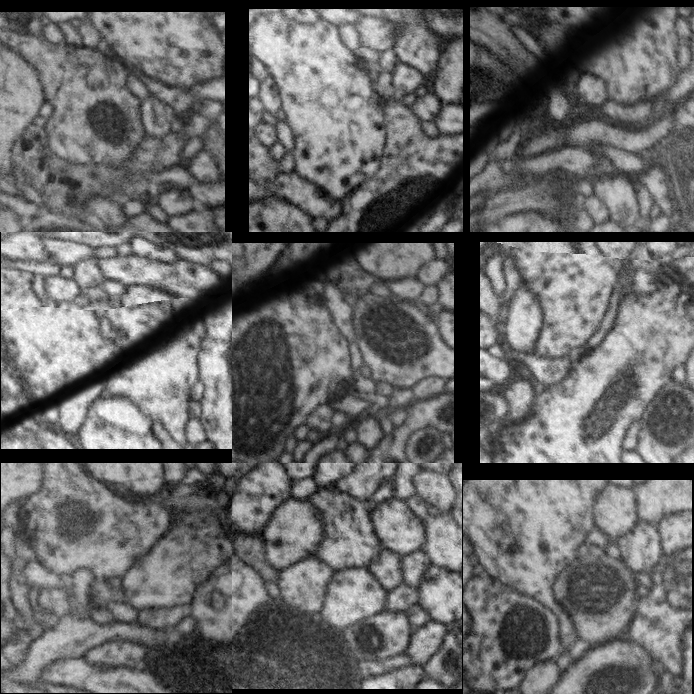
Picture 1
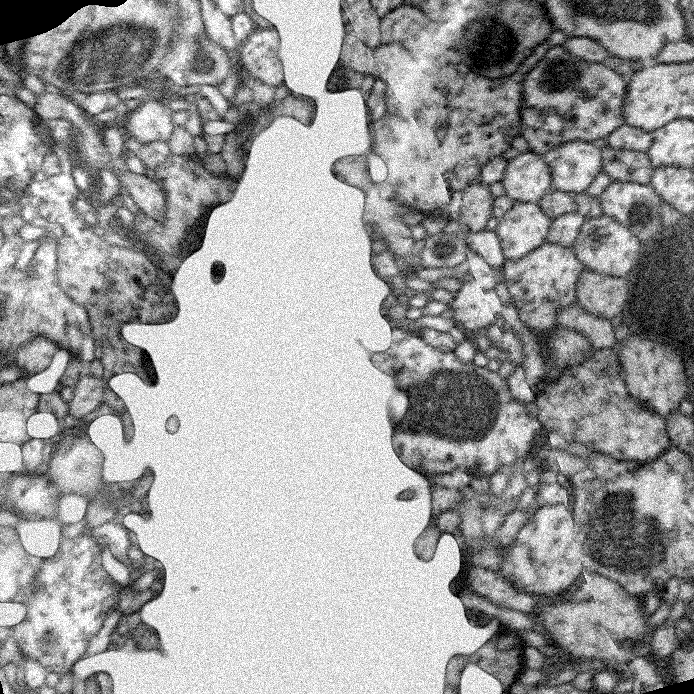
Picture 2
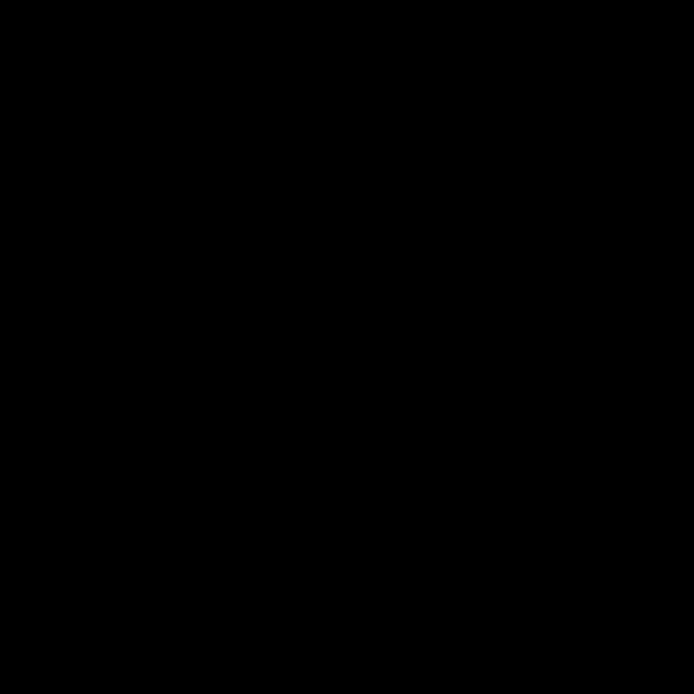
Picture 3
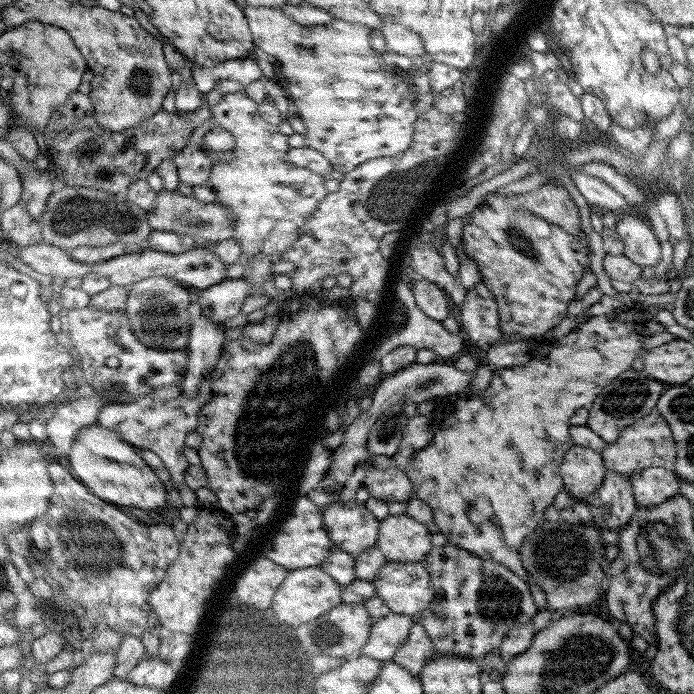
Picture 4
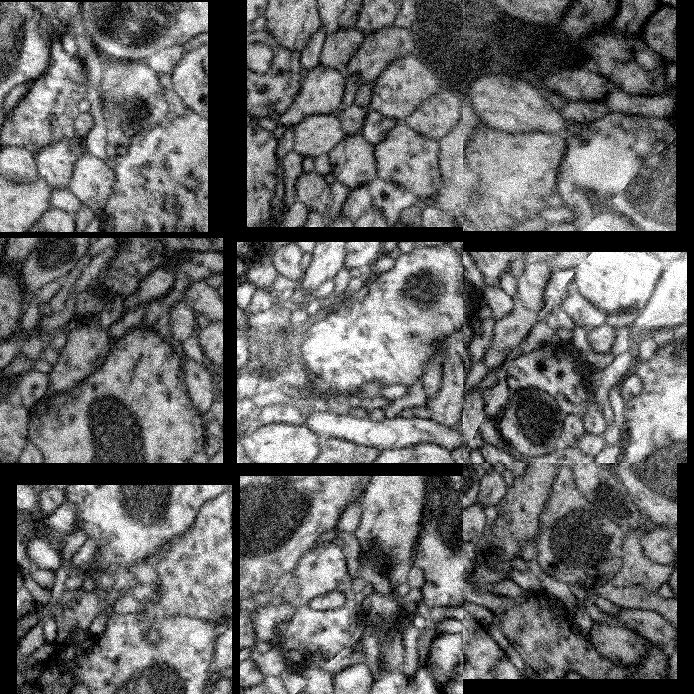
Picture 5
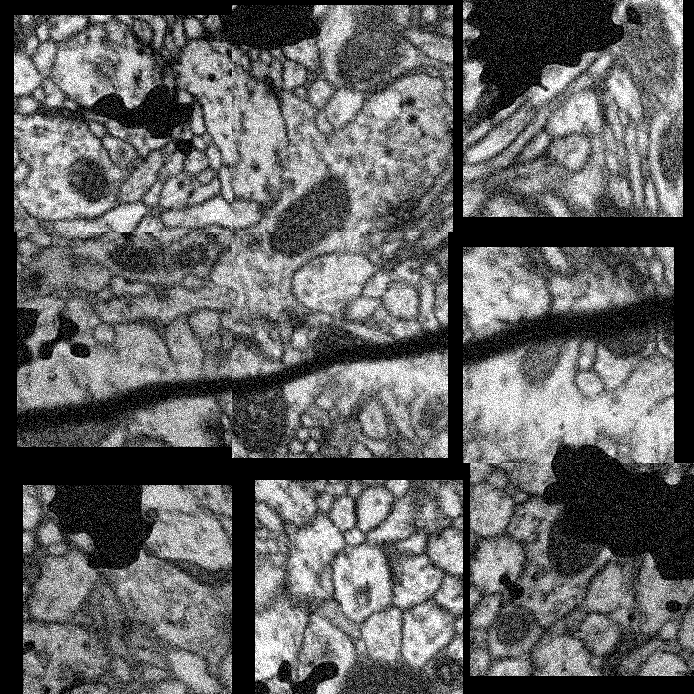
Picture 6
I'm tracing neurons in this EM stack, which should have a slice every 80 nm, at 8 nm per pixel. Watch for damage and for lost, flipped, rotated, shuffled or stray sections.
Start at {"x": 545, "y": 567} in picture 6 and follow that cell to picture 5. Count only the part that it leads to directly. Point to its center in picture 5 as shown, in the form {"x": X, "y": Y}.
{"x": 270, "y": 92}

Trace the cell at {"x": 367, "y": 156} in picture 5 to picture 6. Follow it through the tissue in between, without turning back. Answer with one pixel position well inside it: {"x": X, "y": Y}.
{"x": 457, "y": 553}

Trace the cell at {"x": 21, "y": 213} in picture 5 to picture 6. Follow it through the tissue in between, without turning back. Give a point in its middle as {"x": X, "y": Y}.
{"x": 653, "y": 380}

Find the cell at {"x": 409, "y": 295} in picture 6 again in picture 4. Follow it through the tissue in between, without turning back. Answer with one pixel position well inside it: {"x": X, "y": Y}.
{"x": 429, "y": 263}

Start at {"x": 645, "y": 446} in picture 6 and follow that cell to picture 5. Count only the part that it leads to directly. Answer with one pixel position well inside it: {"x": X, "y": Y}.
{"x": 54, "y": 163}

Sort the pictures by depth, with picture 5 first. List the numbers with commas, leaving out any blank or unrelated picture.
5, 2, 4, 1, 6

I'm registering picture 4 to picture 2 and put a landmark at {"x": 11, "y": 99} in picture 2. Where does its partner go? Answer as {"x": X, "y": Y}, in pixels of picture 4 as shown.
{"x": 674, "y": 102}

